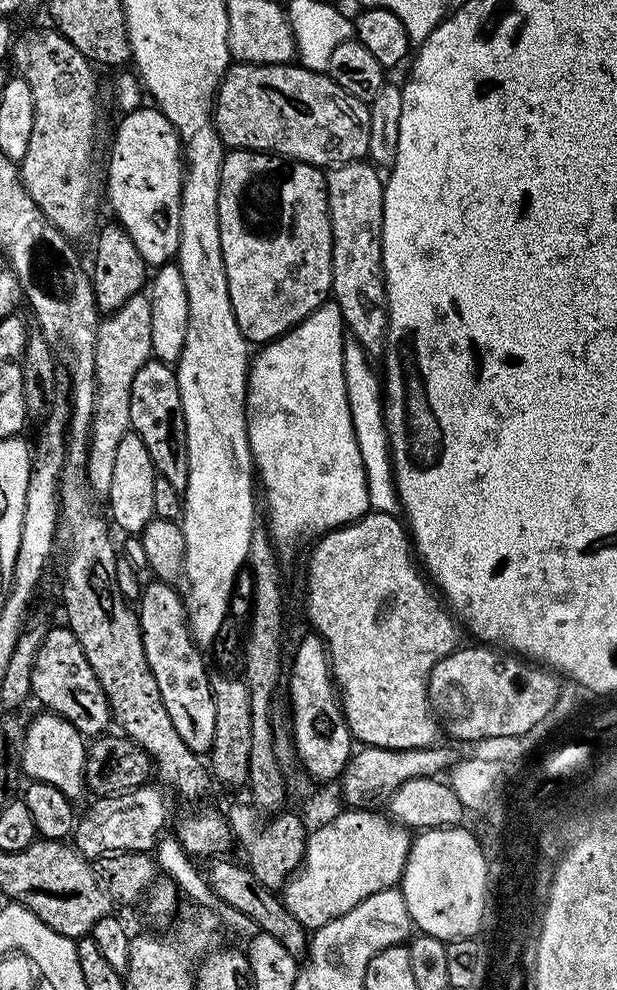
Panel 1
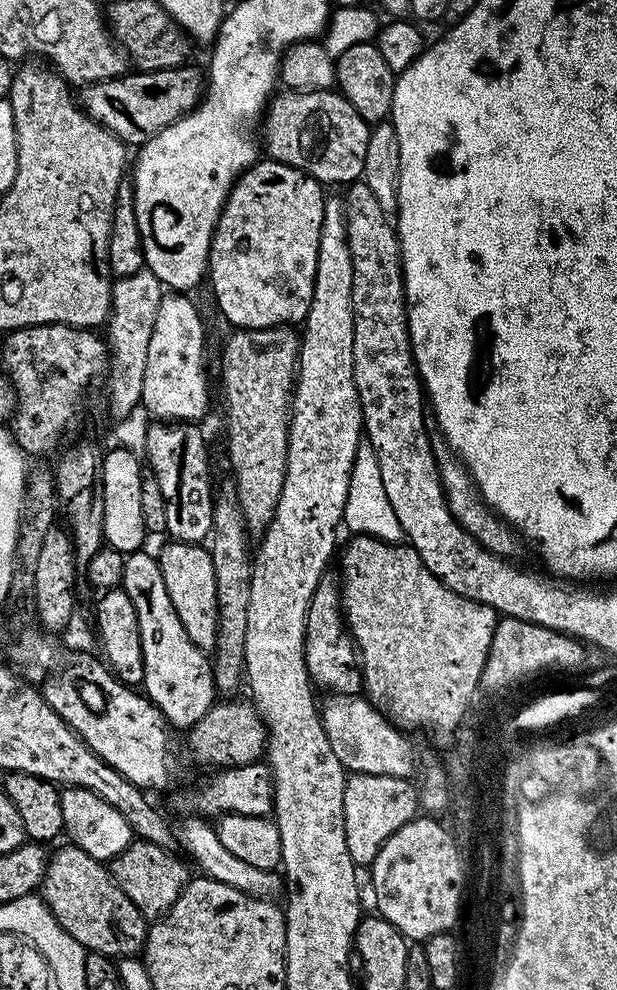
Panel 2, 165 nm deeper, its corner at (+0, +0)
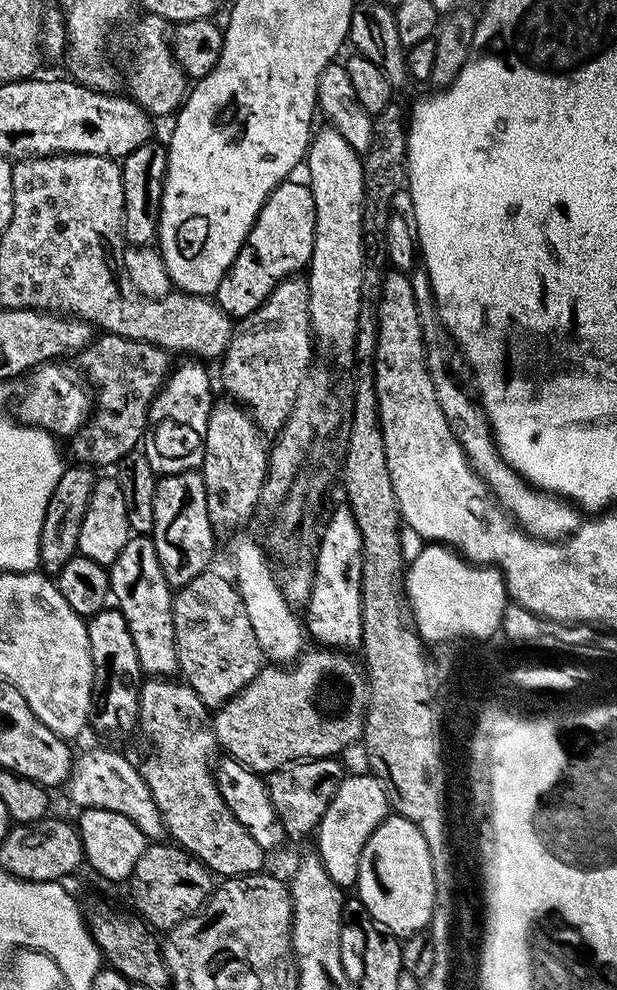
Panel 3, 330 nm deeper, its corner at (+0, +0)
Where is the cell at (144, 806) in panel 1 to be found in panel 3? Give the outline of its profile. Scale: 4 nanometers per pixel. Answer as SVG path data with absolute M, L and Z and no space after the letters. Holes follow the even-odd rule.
M336 758L302 760L267 773L270 802L274 802L274 814L282 822L289 841L304 840L307 836L309 839L315 833L322 814L326 814L326 806L330 806L330 798L338 794L338 786L342 786L345 775L343 763Z

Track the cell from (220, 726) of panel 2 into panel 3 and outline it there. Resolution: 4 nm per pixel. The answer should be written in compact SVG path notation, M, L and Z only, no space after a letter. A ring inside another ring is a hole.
M316 650L320 652L305 651L291 666L264 666L261 667L259 674L252 679L234 698L230 698L220 708L215 709L212 725L216 735L216 743L221 749L224 748L229 757L242 766L246 766L252 772L267 774L276 768L281 768L287 764L294 764L302 760L323 760L325 758L336 758L343 753L344 749L351 744L357 743L364 734L364 716L368 712L368 681L366 672L359 663L351 660L349 653L344 650Z

